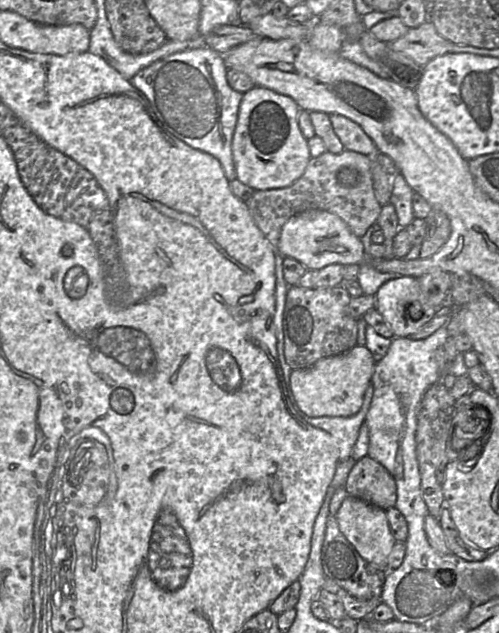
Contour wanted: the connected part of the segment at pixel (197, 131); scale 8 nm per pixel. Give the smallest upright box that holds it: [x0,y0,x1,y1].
[130,46,243,181]

